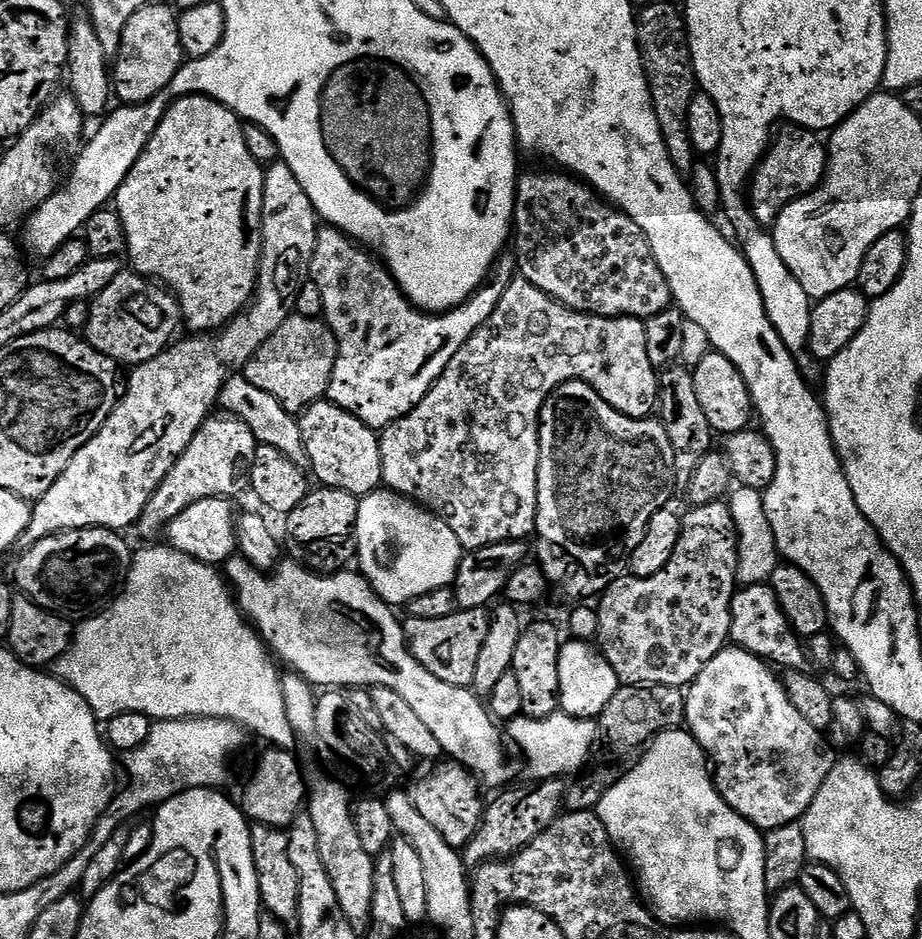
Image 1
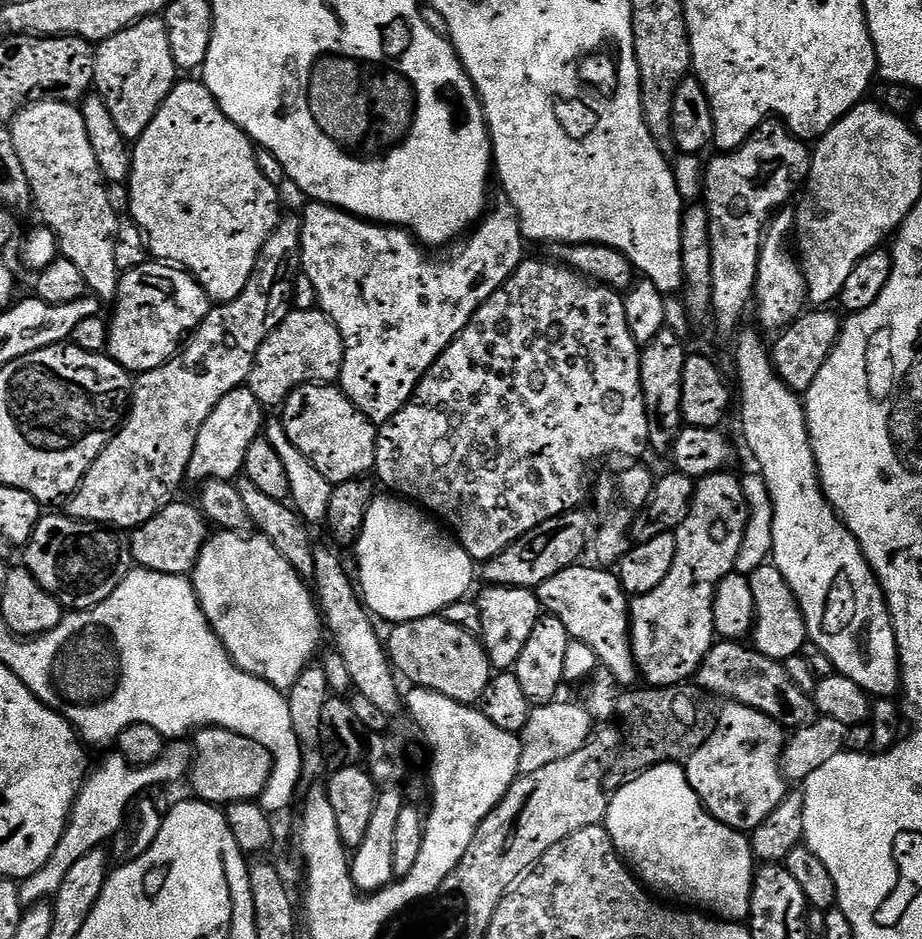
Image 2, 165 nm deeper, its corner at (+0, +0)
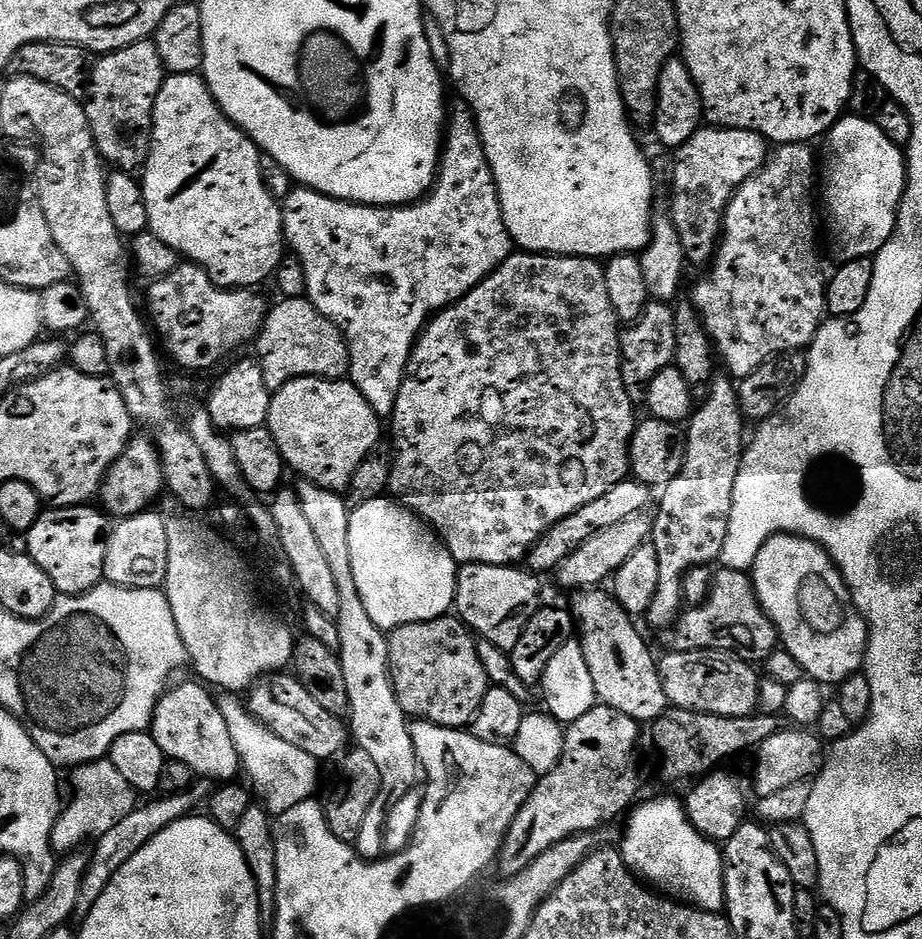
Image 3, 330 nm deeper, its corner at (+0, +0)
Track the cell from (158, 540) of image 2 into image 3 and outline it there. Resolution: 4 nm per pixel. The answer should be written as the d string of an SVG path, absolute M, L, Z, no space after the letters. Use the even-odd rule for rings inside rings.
M156 510L126 516L111 529L106 550L104 580L123 588L160 588L166 578L170 558L170 542L166 534L166 519Z

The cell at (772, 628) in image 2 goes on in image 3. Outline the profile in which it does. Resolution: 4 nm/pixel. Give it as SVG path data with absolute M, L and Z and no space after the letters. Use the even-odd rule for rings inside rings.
M721 567L719 571L713 575L708 597L701 604L685 607L676 617L675 624L667 629L667 647L674 652L728 652L749 662L767 660L769 654L778 647L778 637L774 622L758 602L751 575L733 568Z

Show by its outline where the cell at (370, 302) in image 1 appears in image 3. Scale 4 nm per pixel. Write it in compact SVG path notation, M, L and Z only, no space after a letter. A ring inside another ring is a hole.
M462 98L457 99L457 104L450 108L450 115L446 120L446 143L442 148L442 159L438 169L436 183L433 184L431 192L427 196L421 196L419 200L410 204L399 206L377 206L374 204L353 204L351 200L335 200L333 196L327 196L316 192L312 188L303 186L293 187L292 192L282 202L284 213L284 239L287 247L302 262L302 270L306 270L306 286L308 287L306 298L321 314L334 326L348 343L350 354L350 366L348 376L353 386L370 402L377 416L381 418L391 417L396 410L398 402L398 390L404 381L404 374L408 371L408 359L412 357L412 350L416 347L416 341L420 339L429 320L437 312L448 308L462 299L474 286L478 286L491 276L494 269L502 266L508 257L513 255L514 245L510 234L506 230L506 222L502 218L502 206L496 189L496 179L490 170L490 162L486 158L484 143L480 137L480 131L476 125L476 116L472 113L472 107Z

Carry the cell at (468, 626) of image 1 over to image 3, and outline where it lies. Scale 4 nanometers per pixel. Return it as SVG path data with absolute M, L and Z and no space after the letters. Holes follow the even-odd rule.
M449 614L433 620L404 624L401 628L391 629L387 637L388 674L392 677L398 706L402 706L402 710L413 721L428 720L443 728L467 729L478 714L478 706L482 706L482 698L486 698L490 687L488 675L482 666L482 658L478 658L477 637L468 625L455 615Z

